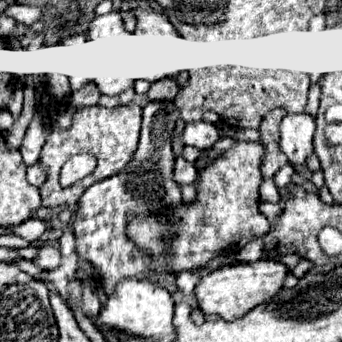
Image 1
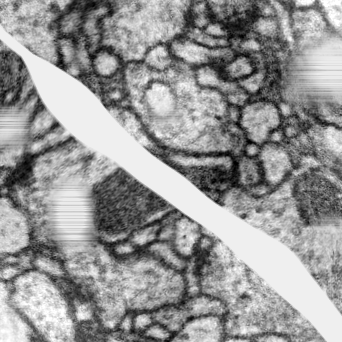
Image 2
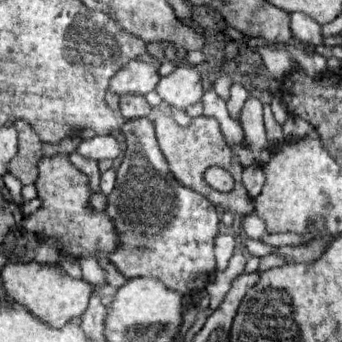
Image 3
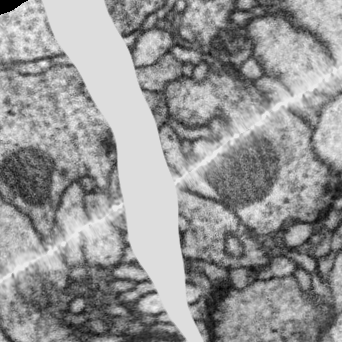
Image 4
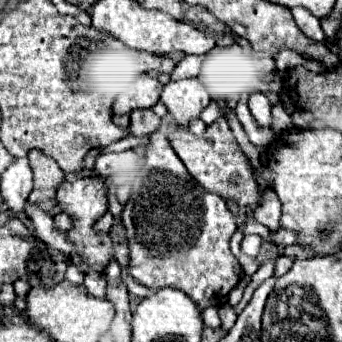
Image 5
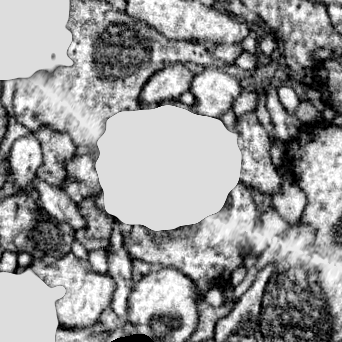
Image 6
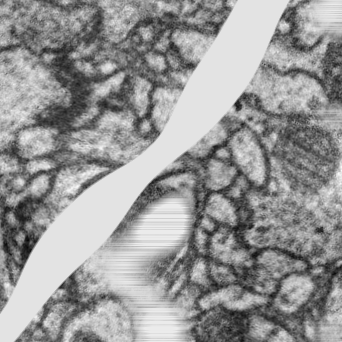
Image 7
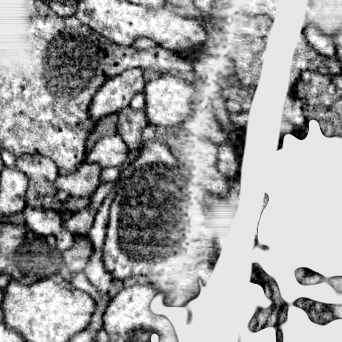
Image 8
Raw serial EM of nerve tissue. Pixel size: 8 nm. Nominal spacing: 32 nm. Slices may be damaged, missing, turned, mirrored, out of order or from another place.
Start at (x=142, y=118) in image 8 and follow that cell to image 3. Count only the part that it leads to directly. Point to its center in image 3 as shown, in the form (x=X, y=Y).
(x=132, y=108)

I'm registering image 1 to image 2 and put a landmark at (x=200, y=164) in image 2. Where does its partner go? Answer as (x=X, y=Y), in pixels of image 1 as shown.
(x=146, y=136)

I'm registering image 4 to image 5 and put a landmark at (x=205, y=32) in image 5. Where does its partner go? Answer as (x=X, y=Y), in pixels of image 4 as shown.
(x=46, y=285)

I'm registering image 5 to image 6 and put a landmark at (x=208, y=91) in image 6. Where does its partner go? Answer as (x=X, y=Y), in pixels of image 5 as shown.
(x=177, y=103)

